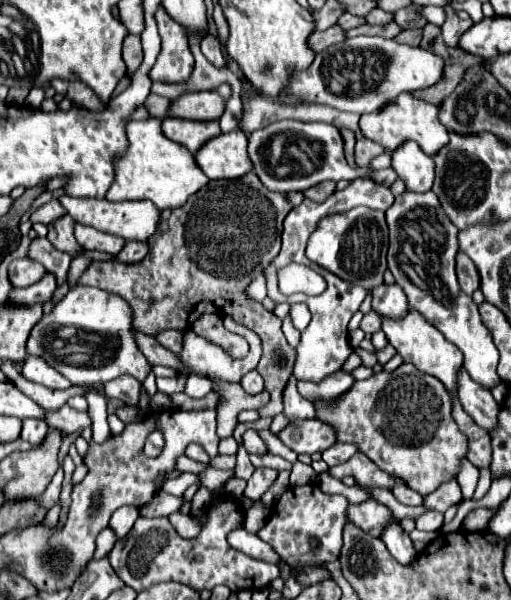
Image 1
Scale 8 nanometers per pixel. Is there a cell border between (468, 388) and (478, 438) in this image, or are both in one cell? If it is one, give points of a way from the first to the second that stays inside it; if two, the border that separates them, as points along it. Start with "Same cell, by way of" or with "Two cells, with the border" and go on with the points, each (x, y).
Two cells, with the border (457, 400), (461, 403), (463, 410), (466, 410), (467, 414), (473, 418), (477, 426), (489, 431)

